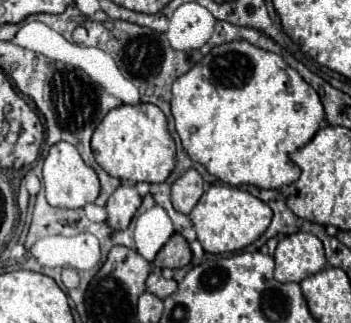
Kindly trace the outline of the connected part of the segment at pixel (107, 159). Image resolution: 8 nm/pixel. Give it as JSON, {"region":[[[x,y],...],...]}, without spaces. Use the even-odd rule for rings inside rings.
{"region":[[[152,103],[120,105],[112,109],[92,135],[92,153],[96,163],[108,175],[128,179],[132,183],[162,183],[168,179],[176,163],[176,145],[168,131],[166,117]]]}

